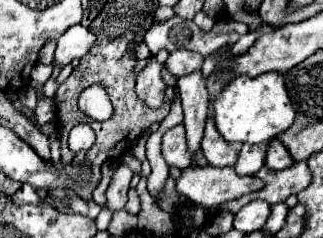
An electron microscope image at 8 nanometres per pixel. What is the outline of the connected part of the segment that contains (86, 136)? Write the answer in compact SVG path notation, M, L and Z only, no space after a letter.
M88 124L76 125L70 133L72 138L69 139L69 147L74 152L80 152L80 150L88 150L92 144L94 144L94 130Z

